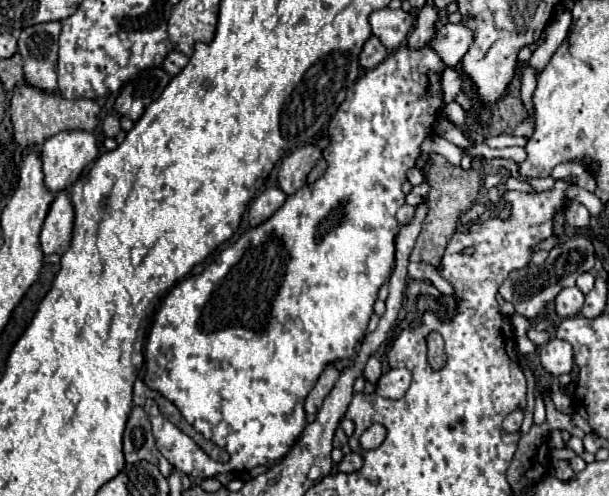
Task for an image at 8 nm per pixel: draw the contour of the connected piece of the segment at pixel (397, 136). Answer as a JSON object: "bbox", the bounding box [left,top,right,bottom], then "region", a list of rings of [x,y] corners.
{"bbox":[144,46,444,478],"region":[[[408,46],[398,48],[396,54],[388,56],[382,64],[378,64],[374,70],[366,72],[352,88],[348,88],[346,100],[340,104],[338,112],[332,116],[330,124],[328,124],[328,138],[330,138],[330,146],[324,150],[324,158],[328,162],[328,170],[322,178],[318,178],[314,184],[308,184],[304,188],[300,188],[296,194],[288,196],[284,206],[280,210],[276,210],[276,214],[266,220],[264,224],[250,228],[248,232],[244,232],[232,246],[228,246],[224,252],[220,252],[220,256],[204,268],[202,274],[198,276],[188,276],[184,280],[180,280],[164,298],[160,310],[154,314],[152,318],[152,326],[148,330],[148,340],[146,340],[146,386],[160,392],[166,400],[170,400],[182,414],[182,418],[198,432],[202,434],[206,440],[214,442],[216,446],[220,446],[222,450],[228,452],[230,460],[226,464],[218,464],[214,462],[196,442],[194,438],[190,438],[184,430],[180,430],[178,426],[174,426],[168,418],[162,416],[162,412],[158,410],[156,402],[152,402],[152,406],[144,406],[146,414],[150,416],[152,422],[152,432],[156,438],[156,446],[162,452],[162,456],[178,470],[184,472],[188,476],[194,478],[212,478],[216,474],[222,472],[248,472],[254,466],[272,466],[278,460],[282,460],[282,456],[286,456],[286,452],[290,450],[290,446],[298,440],[300,432],[306,426],[306,418],[304,418],[304,398],[308,396],[308,392],[314,388],[318,376],[322,374],[322,370],[334,362],[334,360],[342,360],[342,358],[352,358],[356,354],[358,344],[362,342],[366,328],[368,328],[368,320],[370,314],[374,312],[372,306],[376,302],[378,296],[378,288],[386,282],[386,278],[392,272],[394,266],[394,238],[398,234],[398,222],[396,222],[396,210],[404,204],[404,192],[402,192],[402,184],[406,182],[406,172],[416,164],[418,156],[420,156],[420,144],[426,136],[432,134],[432,126],[436,122],[436,116],[440,112],[440,96],[442,96],[442,72],[444,72],[444,64],[442,60],[436,56],[434,50],[430,50],[428,46],[424,46],[422,50],[410,50]]]}

